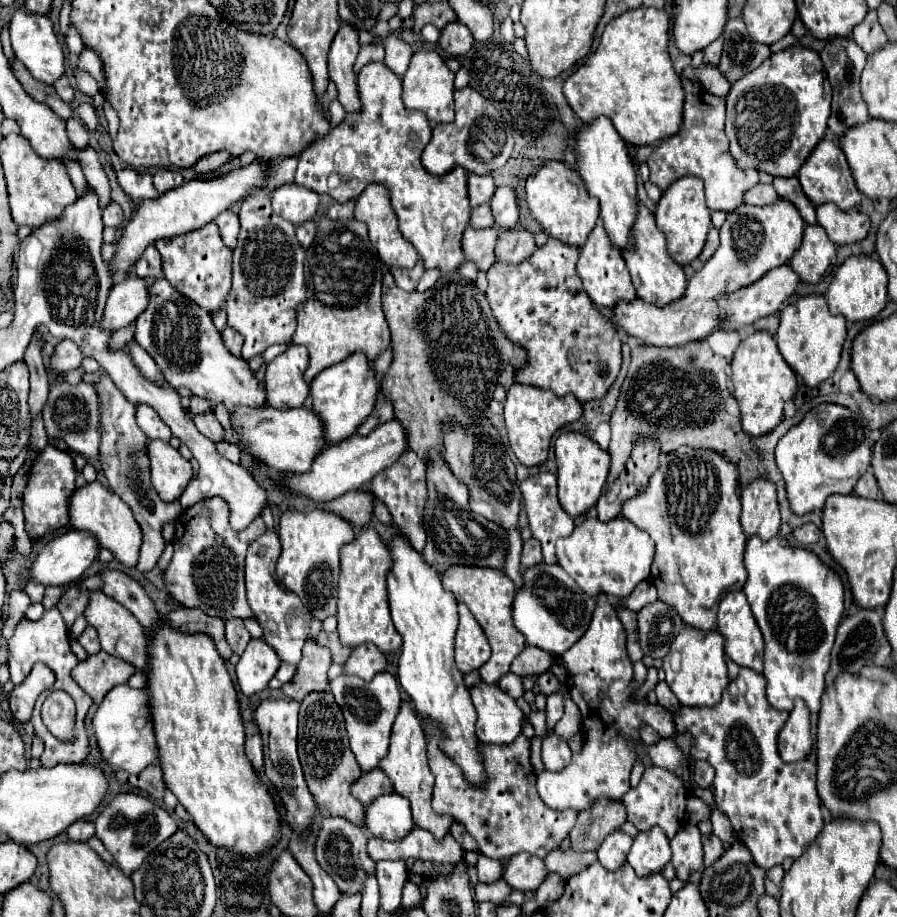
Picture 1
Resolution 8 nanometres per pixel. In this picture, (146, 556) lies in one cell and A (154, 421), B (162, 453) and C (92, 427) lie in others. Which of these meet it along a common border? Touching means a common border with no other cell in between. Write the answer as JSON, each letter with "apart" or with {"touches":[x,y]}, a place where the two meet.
{"A":{"touches":[138,425]},"B":{"touches":[149,478]},"C":{"touches":[101,424]}}

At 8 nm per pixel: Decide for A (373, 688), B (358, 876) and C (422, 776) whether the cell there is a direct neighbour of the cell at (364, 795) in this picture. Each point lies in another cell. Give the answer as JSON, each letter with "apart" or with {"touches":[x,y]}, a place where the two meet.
{"A":{"touches":[370,769]},"B":"apart","C":{"touches":[387,776]}}

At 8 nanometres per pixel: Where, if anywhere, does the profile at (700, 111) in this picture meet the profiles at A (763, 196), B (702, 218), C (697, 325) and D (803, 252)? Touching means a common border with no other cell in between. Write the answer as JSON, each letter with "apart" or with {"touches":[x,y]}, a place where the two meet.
{"A":{"touches":[748,190]},"B":{"touches":[703,187]},"C":{"touches":[734,209]},"D":"apart"}

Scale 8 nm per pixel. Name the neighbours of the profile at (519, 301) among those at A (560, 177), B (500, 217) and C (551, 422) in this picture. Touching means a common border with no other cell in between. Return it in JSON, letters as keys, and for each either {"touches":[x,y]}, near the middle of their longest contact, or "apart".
{"A":{"touches":[563,242]},"B":"apart","C":{"touches":[550,391]}}

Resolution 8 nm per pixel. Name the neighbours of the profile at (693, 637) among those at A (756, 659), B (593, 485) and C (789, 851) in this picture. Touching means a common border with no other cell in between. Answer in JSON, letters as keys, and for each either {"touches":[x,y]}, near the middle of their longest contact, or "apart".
{"A":{"touches":[725,641]},"B":"apart","C":{"touches":[708,706]}}

